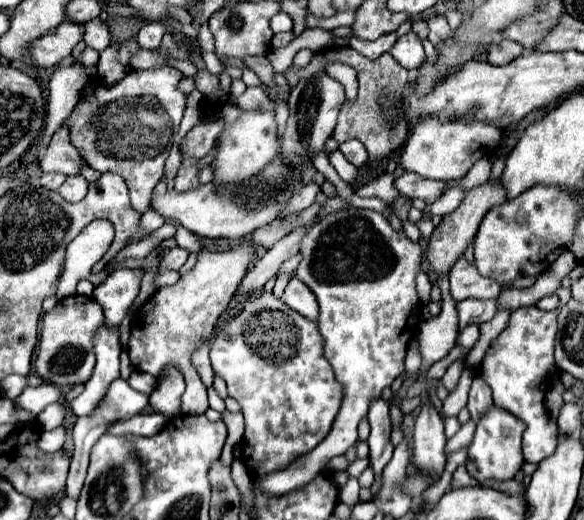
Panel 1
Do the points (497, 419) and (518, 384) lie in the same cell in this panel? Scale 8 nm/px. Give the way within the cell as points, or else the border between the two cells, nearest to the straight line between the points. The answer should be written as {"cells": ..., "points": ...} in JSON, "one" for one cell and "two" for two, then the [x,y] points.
{"cells":"two","points":[[493,405],[496,405],[496,408],[500,408],[500,410],[513,414],[525,424],[521,441],[521,449],[525,461]]}

